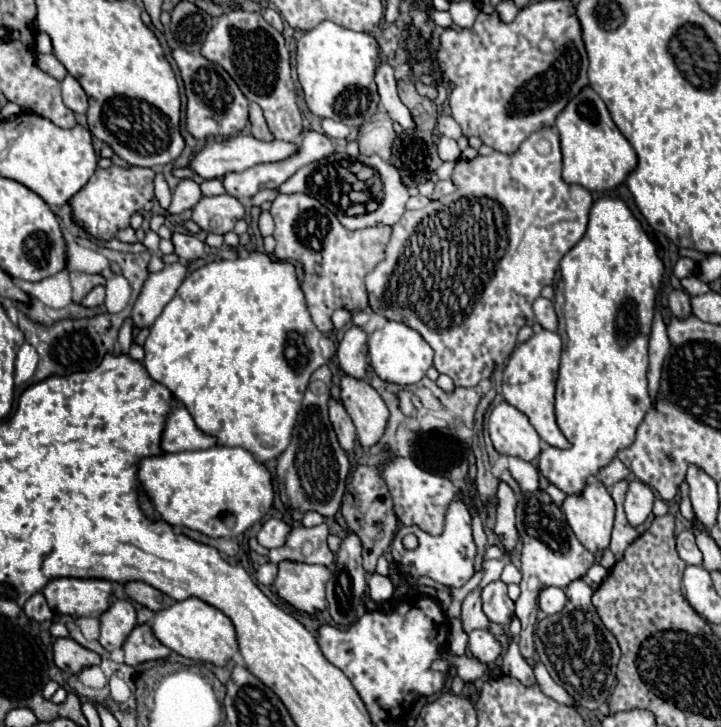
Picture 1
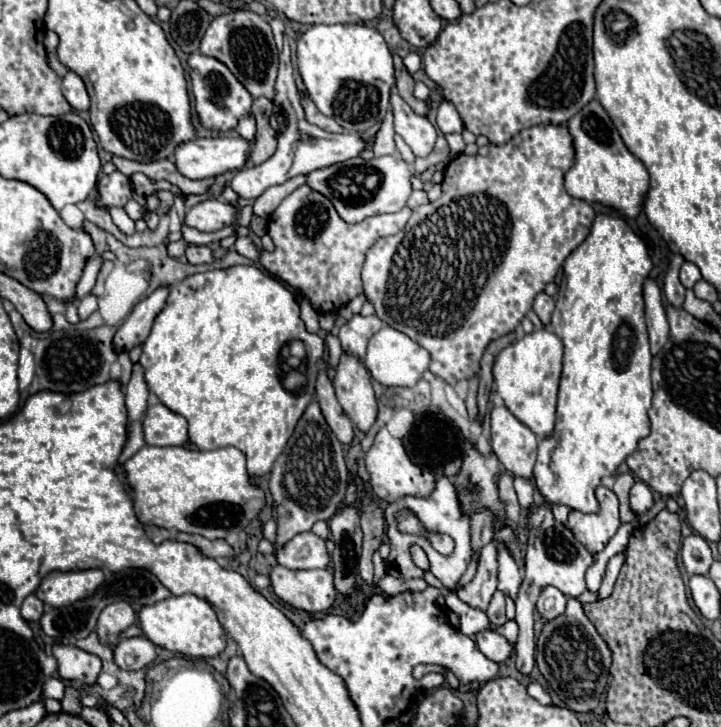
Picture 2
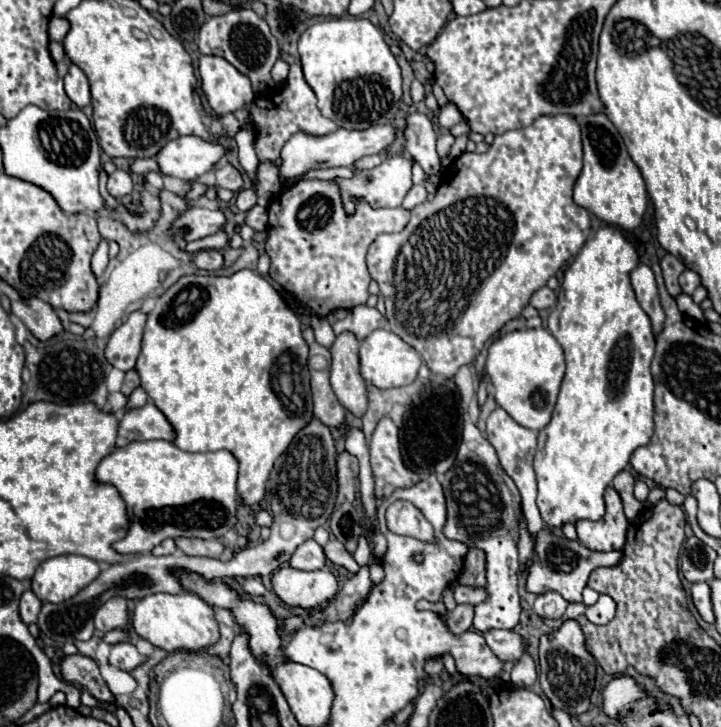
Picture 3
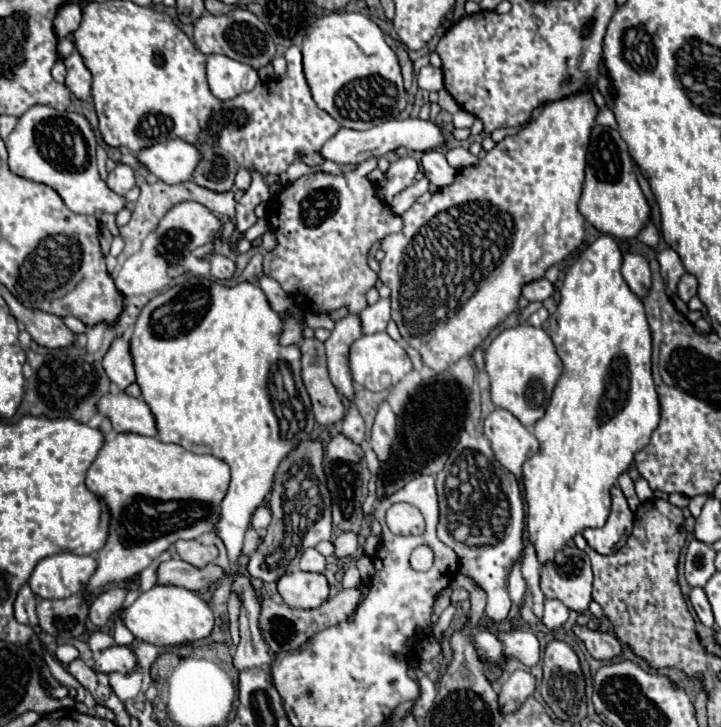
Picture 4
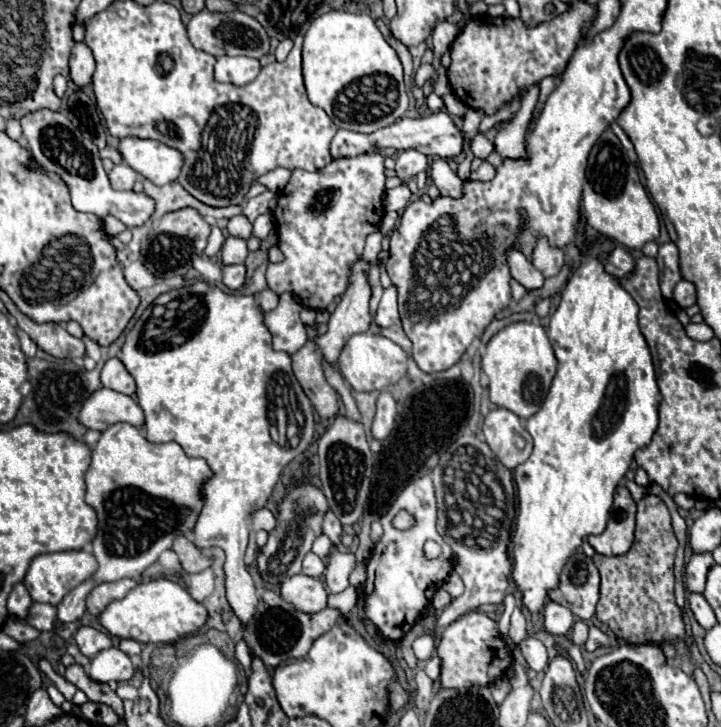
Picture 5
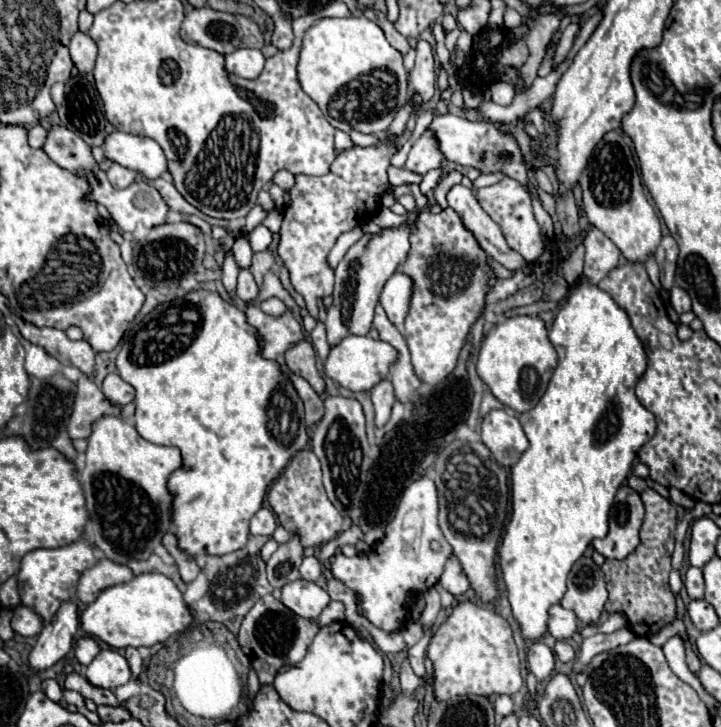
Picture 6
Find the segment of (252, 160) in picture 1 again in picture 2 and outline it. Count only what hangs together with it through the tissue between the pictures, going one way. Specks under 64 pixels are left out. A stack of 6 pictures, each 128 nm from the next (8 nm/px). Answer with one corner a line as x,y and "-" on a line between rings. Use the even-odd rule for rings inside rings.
192,138
176,146
174,164
182,176
204,180
242,168
248,160
248,150
250,142
242,138

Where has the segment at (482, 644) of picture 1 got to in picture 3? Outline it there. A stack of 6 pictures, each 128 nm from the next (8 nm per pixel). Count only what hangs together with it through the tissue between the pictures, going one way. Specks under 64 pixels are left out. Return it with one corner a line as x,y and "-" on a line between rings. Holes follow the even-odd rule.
488,630
484,634
486,644
502,662
518,662
526,652
526,640
514,630

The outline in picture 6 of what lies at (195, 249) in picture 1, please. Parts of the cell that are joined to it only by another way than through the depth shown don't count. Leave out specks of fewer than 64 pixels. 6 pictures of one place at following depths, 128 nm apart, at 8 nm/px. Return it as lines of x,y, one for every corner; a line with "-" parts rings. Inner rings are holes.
240,270
238,290
236,290
238,298
240,298
240,300
246,300
246,302
252,302
252,300
258,296
258,292
260,292
260,288
258,288
258,284
254,282
250,270

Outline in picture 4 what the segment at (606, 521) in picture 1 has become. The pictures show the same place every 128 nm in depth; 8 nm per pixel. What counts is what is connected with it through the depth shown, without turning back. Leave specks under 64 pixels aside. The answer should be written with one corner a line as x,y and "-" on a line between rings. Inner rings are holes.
614,486
612,512
608,516
608,522
604,524
604,528
588,528
582,534
590,548
594,548
598,554
608,556
626,544
628,536
632,534
632,522
634,522
634,512
630,510
622,490

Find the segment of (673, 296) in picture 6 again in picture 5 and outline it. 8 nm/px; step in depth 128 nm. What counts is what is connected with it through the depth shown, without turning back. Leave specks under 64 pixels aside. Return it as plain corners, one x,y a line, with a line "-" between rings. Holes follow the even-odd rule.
680,280
674,288
674,300
680,308
688,308
688,306
694,306
696,304
696,290
692,284
688,284
686,280

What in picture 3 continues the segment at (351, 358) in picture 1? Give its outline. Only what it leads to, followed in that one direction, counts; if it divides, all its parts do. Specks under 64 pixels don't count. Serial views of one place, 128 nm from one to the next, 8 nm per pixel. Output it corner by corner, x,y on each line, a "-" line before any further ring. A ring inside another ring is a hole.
366,304
356,306
348,312
348,316
344,320
338,320
332,328
336,334
350,330
358,340
362,340
364,336
372,334
374,330
384,326
384,316
378,312
378,308
370,308

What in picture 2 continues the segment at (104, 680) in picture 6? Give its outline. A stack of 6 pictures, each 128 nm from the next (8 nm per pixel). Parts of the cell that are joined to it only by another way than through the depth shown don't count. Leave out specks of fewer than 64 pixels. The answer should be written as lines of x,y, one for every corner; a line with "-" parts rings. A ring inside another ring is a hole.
138,636
120,640
114,648
114,662
124,670
142,670
156,658
156,646

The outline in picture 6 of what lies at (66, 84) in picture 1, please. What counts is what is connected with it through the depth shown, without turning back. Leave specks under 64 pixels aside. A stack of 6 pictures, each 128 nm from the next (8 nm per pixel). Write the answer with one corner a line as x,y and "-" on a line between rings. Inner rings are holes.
76,32
76,34
72,36
70,56
72,56
74,66
76,66
80,72
90,72
90,70
94,68
96,54
98,54
98,46
96,46
96,42
94,42
88,34

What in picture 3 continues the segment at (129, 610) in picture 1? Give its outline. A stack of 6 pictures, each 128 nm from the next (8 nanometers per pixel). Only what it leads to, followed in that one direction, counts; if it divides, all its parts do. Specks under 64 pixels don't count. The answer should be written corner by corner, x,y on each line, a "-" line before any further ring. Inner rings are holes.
114,596
108,602
104,602
94,614
94,624
100,634
106,634
114,628
122,628
126,626
126,622
128,622
128,604
126,598
120,596

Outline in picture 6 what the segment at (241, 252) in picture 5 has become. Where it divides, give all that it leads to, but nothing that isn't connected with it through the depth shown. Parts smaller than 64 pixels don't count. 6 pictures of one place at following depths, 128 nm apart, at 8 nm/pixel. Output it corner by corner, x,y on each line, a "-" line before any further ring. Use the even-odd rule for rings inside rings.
226,252
226,260
224,260
224,266
222,266
222,278
224,278
224,288
232,296
234,304
238,304
238,298
236,298
236,278
238,278
238,272
240,272
240,268
236,266
232,252

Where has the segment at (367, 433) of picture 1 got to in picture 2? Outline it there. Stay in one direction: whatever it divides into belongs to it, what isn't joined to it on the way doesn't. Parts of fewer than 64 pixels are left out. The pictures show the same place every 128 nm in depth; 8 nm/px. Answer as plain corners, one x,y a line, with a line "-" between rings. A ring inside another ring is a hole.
342,352
334,376
334,390
346,416
362,432
368,432
376,420
378,408
370,384
370,374
358,356

